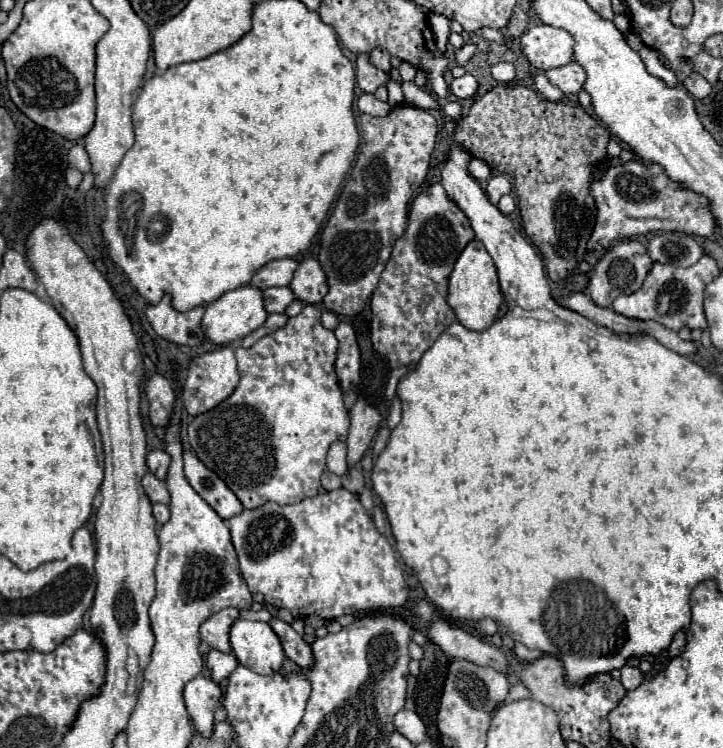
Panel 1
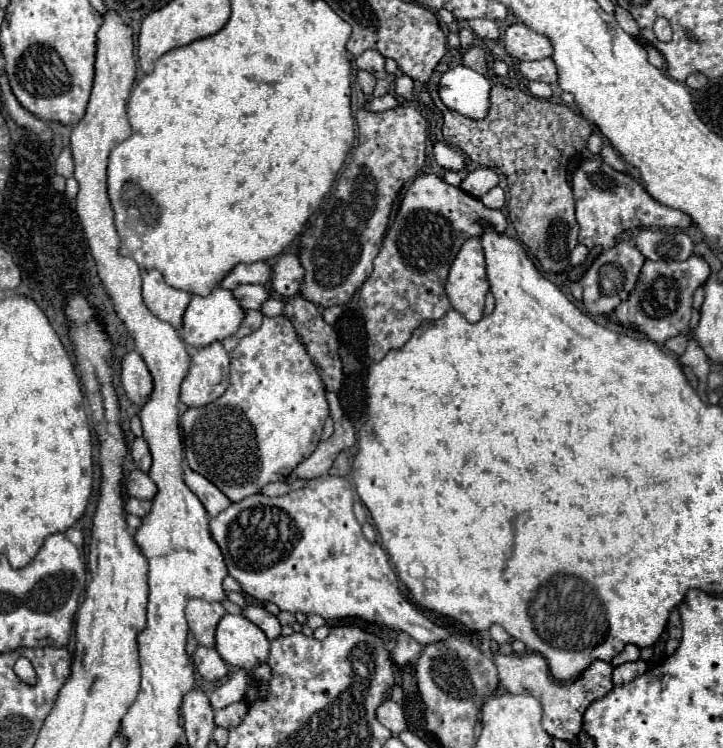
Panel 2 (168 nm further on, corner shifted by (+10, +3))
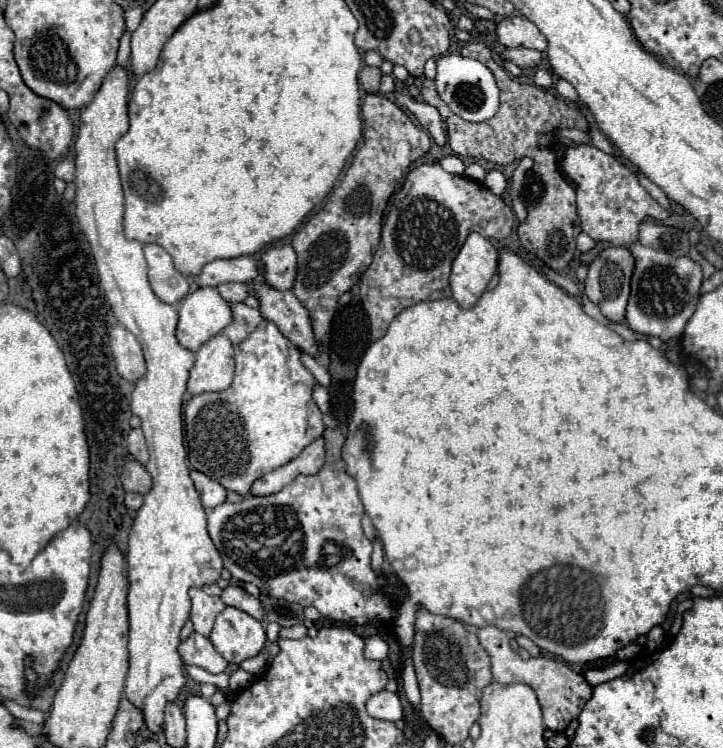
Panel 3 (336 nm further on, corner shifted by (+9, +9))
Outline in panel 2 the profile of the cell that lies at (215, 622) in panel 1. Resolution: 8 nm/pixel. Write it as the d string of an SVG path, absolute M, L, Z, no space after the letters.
M191 599L185 609L187 623L199 645L215 647L215 629L219 619L225 615L221 603L209 603L203 599Z

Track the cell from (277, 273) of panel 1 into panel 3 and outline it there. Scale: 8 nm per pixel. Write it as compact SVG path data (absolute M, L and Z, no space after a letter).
M236 257L236 259L216 259L202 267L196 277L198 287L218 287L220 283L240 281L248 283L258 275L256 263L252 257Z

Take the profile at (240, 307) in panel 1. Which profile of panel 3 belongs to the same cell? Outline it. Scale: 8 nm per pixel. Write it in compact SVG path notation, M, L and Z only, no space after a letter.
M200 287L194 293L186 295L180 303L176 337L182 347L198 351L200 345L218 335L230 323L230 305L218 295L214 287Z

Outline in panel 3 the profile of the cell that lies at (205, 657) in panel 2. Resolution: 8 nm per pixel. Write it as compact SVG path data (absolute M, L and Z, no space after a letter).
M192 633L186 641L182 641L178 645L178 653L184 665L198 665L210 673L222 673L228 665L224 657L214 649L210 639L198 633Z

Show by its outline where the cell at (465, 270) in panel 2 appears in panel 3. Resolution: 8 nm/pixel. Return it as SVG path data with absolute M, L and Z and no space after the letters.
M470 233L452 263L452 297L462 309L476 305L488 281L498 271L498 249L480 233Z

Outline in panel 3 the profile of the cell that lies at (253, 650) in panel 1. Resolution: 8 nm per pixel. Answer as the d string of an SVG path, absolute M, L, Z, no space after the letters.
M226 607L216 617L210 641L228 663L240 665L264 649L266 633L258 619L236 607Z

